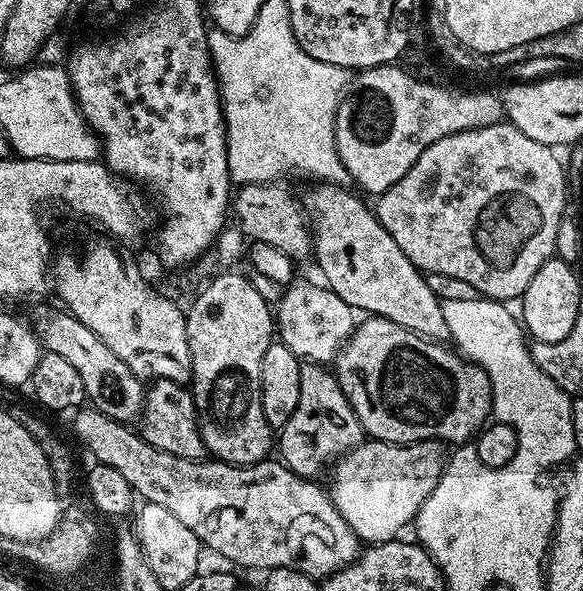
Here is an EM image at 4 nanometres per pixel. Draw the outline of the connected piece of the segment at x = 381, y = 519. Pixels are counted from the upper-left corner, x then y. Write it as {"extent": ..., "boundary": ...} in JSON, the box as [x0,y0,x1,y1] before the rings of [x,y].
{"extent":[329,439,448,544],"boundary":[[[426,439],[420,443],[380,443],[378,441],[364,441],[351,451],[334,460],[335,472],[331,475],[329,494],[337,513],[345,517],[349,529],[364,544],[389,543],[403,526],[414,524],[415,514],[425,505],[429,493],[437,489],[437,481],[441,477],[443,468],[447,466],[448,456],[443,455],[444,444],[437,439]]]}

